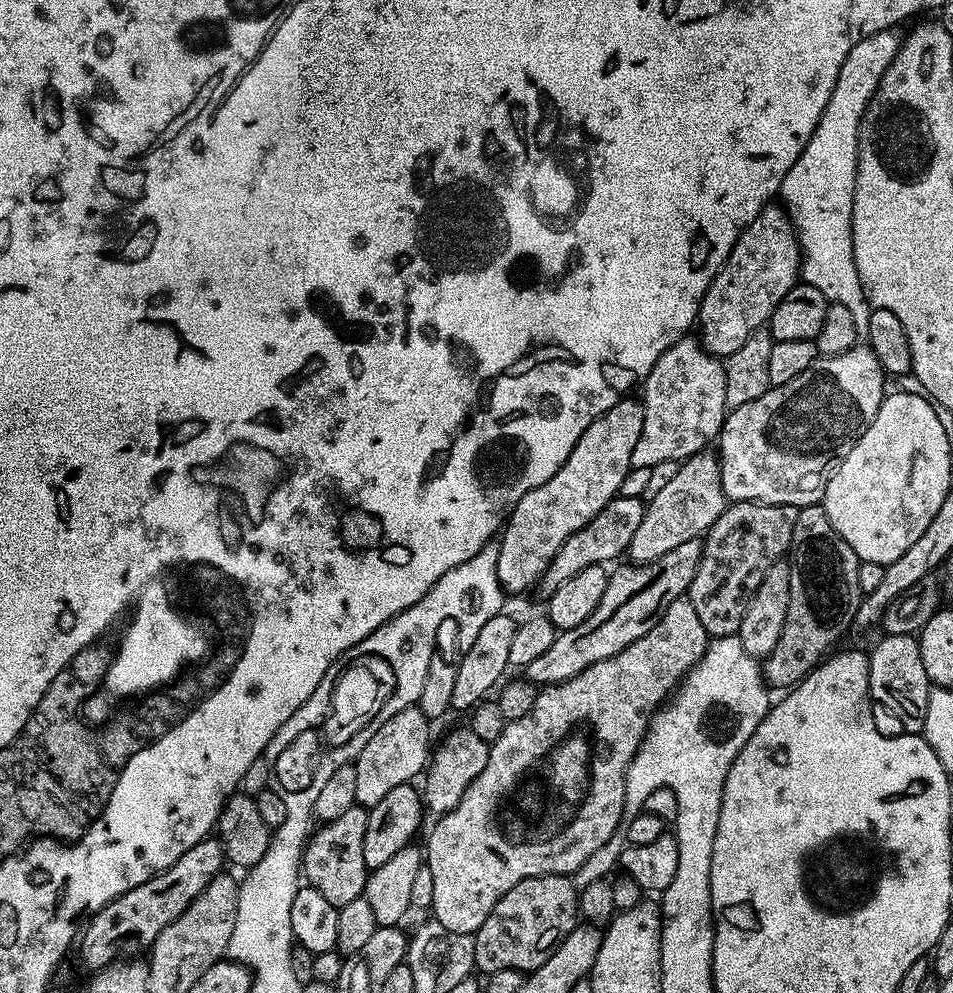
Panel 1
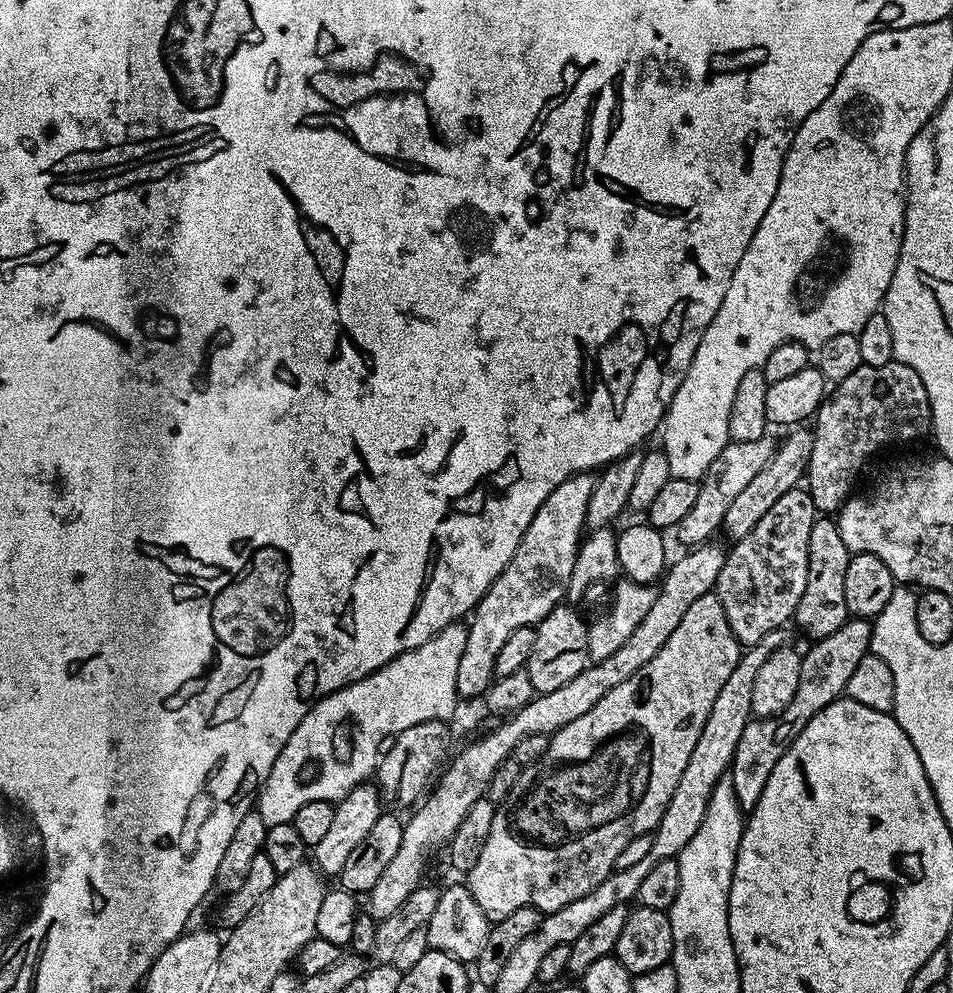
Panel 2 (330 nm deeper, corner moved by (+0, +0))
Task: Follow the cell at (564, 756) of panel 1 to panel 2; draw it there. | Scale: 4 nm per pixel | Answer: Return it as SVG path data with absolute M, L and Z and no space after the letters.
M715 591L702 594L698 602L686 610L682 622L674 629L674 634L666 638L666 646L638 670L638 674L630 674L626 682L614 686L610 694L606 694L582 718L574 718L574 722L566 722L556 732L551 733L546 754L538 762L527 765L521 771L518 782L514 782L514 790L499 804L494 814L494 822L490 822L490 834L486 834L486 842L482 846L482 854L478 854L478 862L466 873L466 883L470 894L474 894L474 902L482 906L482 910L488 915L489 921L495 922L506 918L506 914L514 914L519 908L537 908L541 914L547 914L554 910L562 910L562 906L570 906L574 898L582 898L582 894L590 894L594 886L598 886L616 868L616 859L630 842L639 836L647 836L655 833L660 826L660 819L670 802L674 798L674 790L678 786L678 778L682 778L682 770L686 770L686 762L690 762L690 754L694 754L694 745L702 734L702 726L706 726L706 718L710 714L710 706L714 706L714 698L718 698L722 685L726 678L738 666L742 645L736 635L730 630L730 622L726 620L726 610L722 610L722 602L716 597Z

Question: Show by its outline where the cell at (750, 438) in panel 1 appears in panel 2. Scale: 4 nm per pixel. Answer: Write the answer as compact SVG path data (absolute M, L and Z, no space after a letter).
M771 438L754 442L733 440L725 446L722 454L718 454L718 458L710 462L710 470L706 470L704 479L699 481L700 490L698 499L694 502L694 510L690 510L690 514L686 514L686 518L682 518L682 522L675 529L674 535L682 543L688 544L684 546L709 543L715 537L712 535L723 529L726 510L730 510L734 498L738 498L739 492L754 479L754 474L758 474L758 470L762 470L770 462L777 447L777 441L775 439L772 441Z

